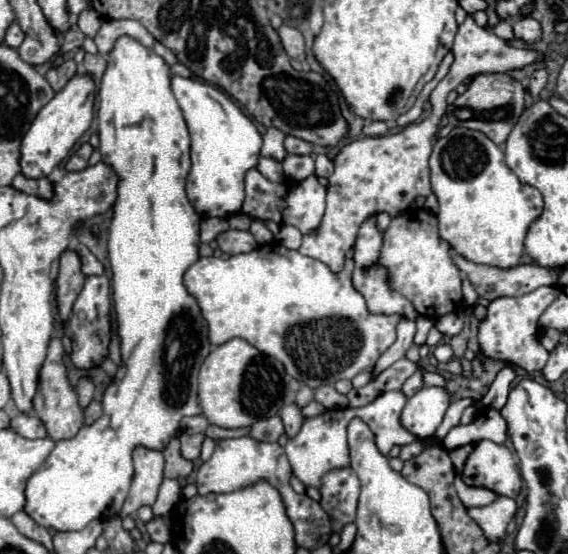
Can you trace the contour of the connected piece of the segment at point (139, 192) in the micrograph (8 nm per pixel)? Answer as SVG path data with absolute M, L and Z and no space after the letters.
M130 35L118 37L108 53L108 67L104 71L98 97L98 135L102 161L120 177L107 249L114 275L112 295L118 315L118 335L122 339L120 351L124 365L118 369L116 379L104 393L104 415L94 425L84 425L74 439L58 441L50 457L28 479L24 513L40 527L54 531L80 531L94 519L108 519L114 513L120 513L134 473L132 449L142 445L162 451L170 437L178 433L180 419L200 413L196 377L204 355L210 353L206 321L200 315L196 299L182 283L184 271L198 261L200 215L190 205L184 191L190 169L190 137L182 111L172 95L170 73L164 59Z

